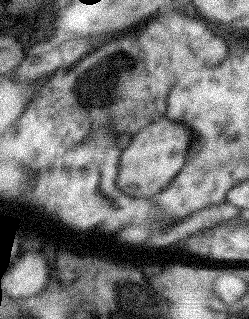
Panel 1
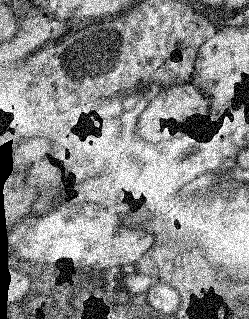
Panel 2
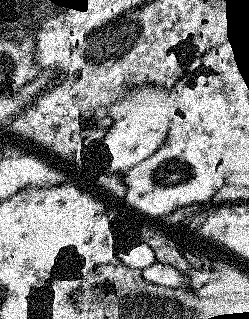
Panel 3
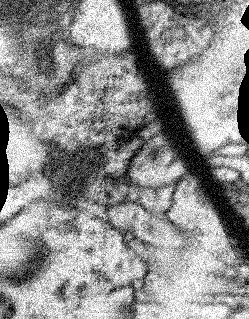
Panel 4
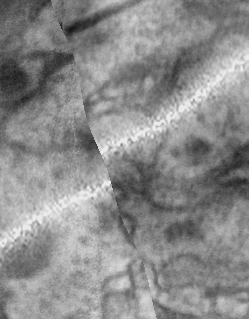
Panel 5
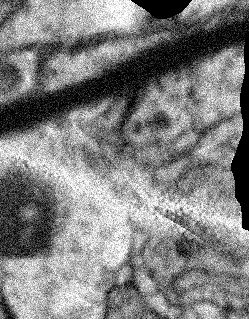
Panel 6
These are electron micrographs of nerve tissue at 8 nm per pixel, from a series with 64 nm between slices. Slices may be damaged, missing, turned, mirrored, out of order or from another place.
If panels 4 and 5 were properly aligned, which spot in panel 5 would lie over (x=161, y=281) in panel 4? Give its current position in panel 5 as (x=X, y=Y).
(x=146, y=236)

